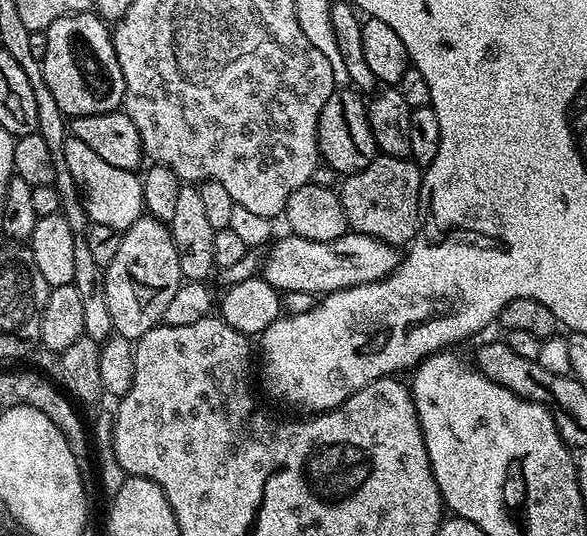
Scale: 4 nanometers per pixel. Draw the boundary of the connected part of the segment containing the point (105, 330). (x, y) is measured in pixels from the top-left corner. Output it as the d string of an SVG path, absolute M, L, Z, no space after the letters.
M38 62L31 67L24 67L25 77L29 80L29 85L33 88L33 97L36 98L38 134L44 138L45 145L49 146L49 151L53 156L55 181L53 186L57 188L59 195L60 212L69 223L69 229L75 234L73 245L73 285L77 293L81 296L81 303L84 306L84 334L95 342L103 342L113 333L112 318L109 317L108 306L105 300L104 289L104 268L97 265L97 261L90 255L89 245L85 236L90 219L87 211L83 207L82 198L78 187L73 181L72 174L69 173L64 157L64 141L68 138L69 129L67 119L57 106L57 101L53 98L48 85L45 83L42 62Z

